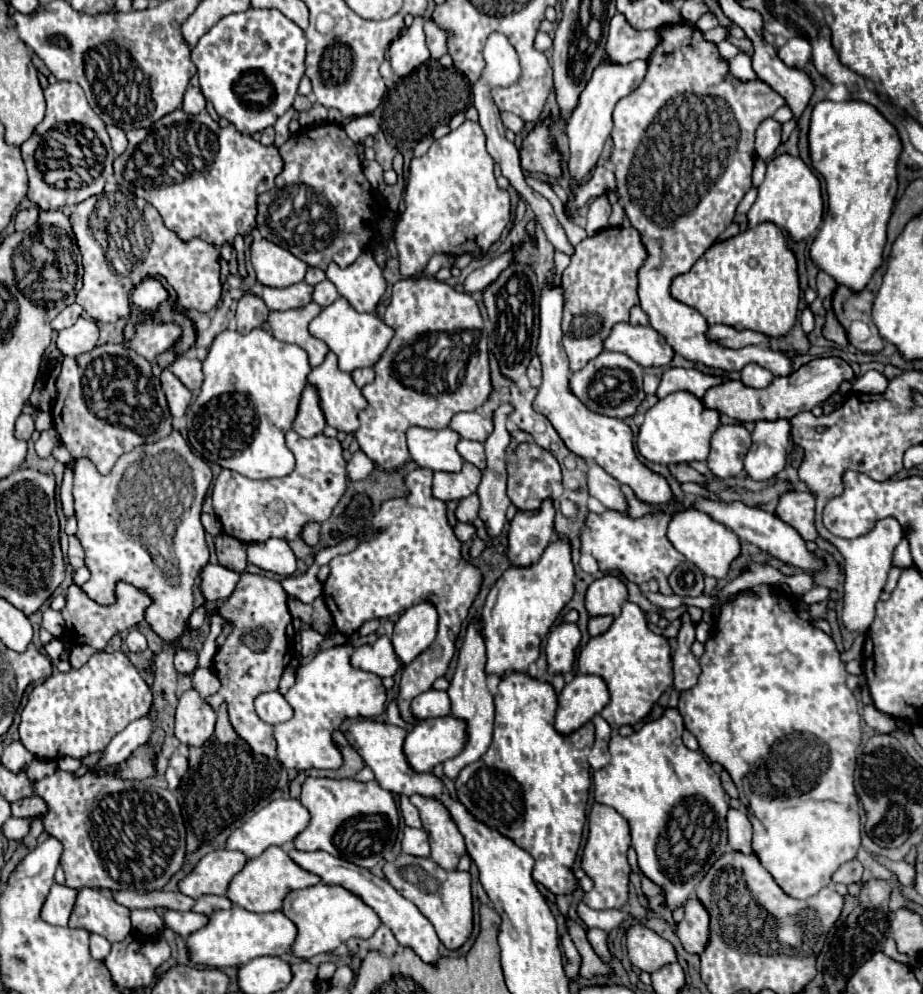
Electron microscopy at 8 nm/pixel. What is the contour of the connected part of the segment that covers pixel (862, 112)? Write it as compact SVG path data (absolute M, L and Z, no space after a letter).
M820 101L810 119L810 157L826 179L828 221L822 223L812 247L812 261L832 275L836 283L862 291L872 273L882 265L886 225L896 201L896 165L902 143L896 127L864 101Z

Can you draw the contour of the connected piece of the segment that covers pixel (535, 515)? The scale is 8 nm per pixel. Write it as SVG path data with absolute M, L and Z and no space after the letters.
M544 499L536 511L518 511L510 521L508 557L512 565L532 565L554 537L554 503Z

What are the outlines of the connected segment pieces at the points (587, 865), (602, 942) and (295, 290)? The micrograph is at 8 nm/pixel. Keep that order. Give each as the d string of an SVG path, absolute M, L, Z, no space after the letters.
M594 803L588 817L588 841L582 853L582 869L594 881L592 891L584 895L584 903L592 909L622 909L628 903L628 883L630 865L626 861L626 851L630 847L630 825L608 805Z
M588 929L588 941L592 945L592 949L596 951L596 955L604 961L610 963L612 961L612 953L608 947L608 933L602 929Z
M296 283L286 289L270 289L264 287L264 303L270 311L288 311L288 309L300 309L312 301L314 287L308 283Z

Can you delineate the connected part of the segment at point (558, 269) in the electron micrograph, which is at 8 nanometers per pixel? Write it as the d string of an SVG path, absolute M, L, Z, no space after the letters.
M554 251L554 287L558 287L558 279L562 279L562 271L568 267L570 257L562 251Z

